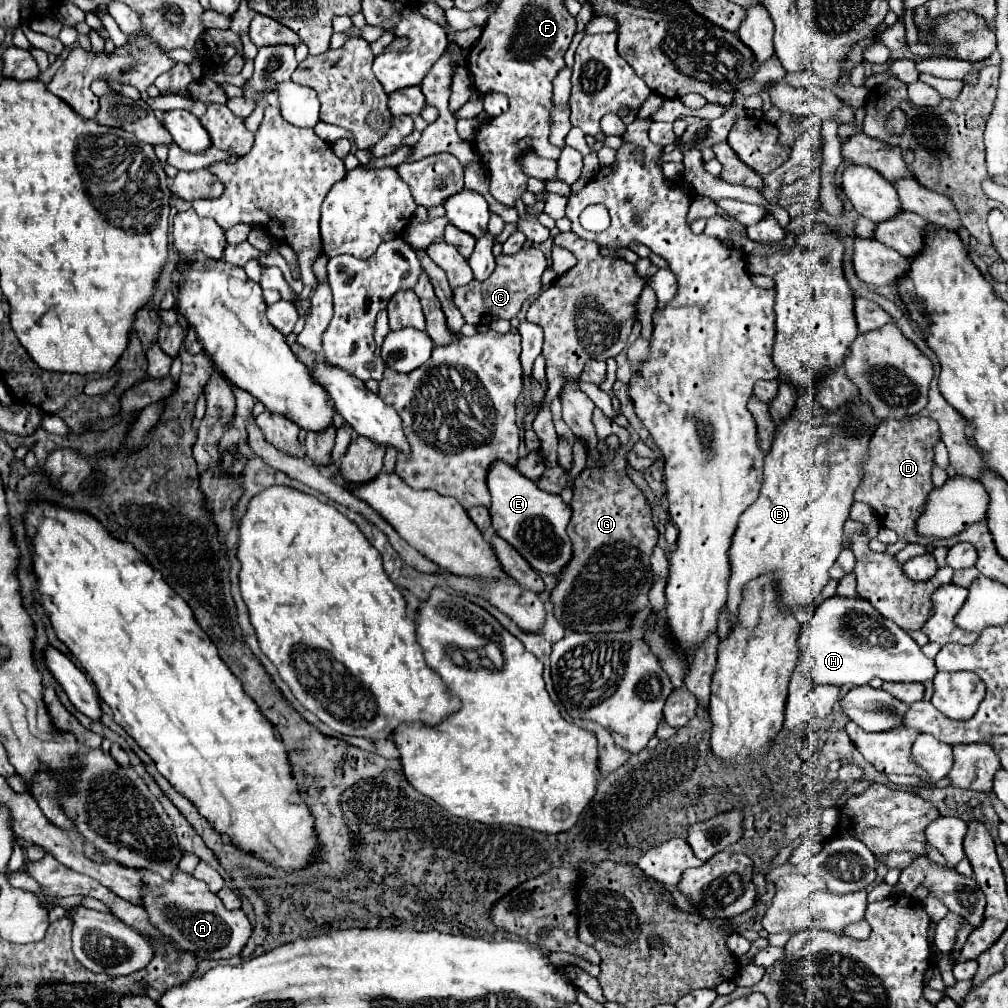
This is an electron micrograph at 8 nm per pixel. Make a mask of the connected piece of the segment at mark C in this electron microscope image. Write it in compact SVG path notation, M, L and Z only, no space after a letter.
M530 246L526 250L520 250L512 256L500 254L496 256L496 268L492 272L492 276L484 282L476 282L472 280L466 286L460 286L454 290L454 302L458 306L458 310L462 312L462 316L466 318L466 322L470 324L490 324L496 322L500 318L512 320L516 318L516 314L520 312L524 300L532 294L538 294L542 288L542 274L546 270L546 258L542 254L542 250Z

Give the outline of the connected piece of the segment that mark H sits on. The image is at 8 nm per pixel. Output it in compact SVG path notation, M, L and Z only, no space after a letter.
M832 596L820 602L810 624L802 626L798 644L804 656L804 666L808 668L814 684L862 686L874 676L890 682L926 682L938 672L934 660L922 654L920 646L906 630L888 622L868 604L868 600L860 596L854 600Z

